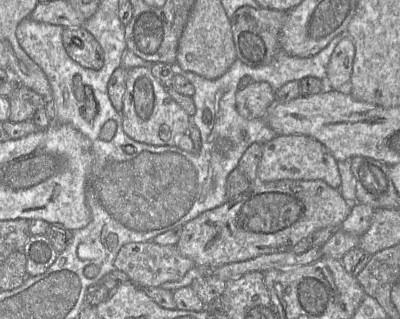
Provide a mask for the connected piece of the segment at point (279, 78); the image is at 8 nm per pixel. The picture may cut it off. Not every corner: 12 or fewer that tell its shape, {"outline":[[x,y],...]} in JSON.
{"outline":[[347,32],[310,57],[279,50],[265,68],[248,72],[275,91],[290,81],[325,81],[330,57]]}

